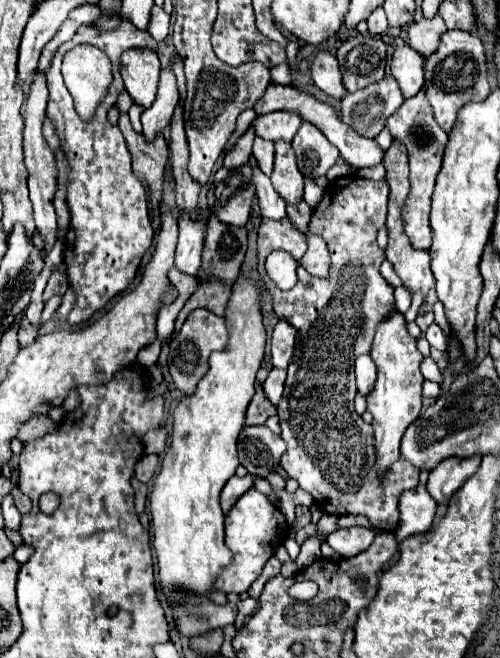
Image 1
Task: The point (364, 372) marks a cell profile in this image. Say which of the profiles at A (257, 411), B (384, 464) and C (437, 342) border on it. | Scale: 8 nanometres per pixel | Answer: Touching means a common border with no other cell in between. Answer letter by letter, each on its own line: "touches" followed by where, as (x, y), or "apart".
A: apart
B: touches (376, 374)
C: apart

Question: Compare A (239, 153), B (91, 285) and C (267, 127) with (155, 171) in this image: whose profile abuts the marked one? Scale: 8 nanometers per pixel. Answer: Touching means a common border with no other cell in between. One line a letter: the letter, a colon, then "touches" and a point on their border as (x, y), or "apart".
A: apart
B: touches (130, 160)
C: apart

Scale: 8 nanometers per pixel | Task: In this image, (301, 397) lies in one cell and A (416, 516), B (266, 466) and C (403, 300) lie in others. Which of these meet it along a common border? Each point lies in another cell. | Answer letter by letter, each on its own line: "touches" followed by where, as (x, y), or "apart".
A: touches (398, 507)
B: touches (286, 451)
C: touches (394, 299)

